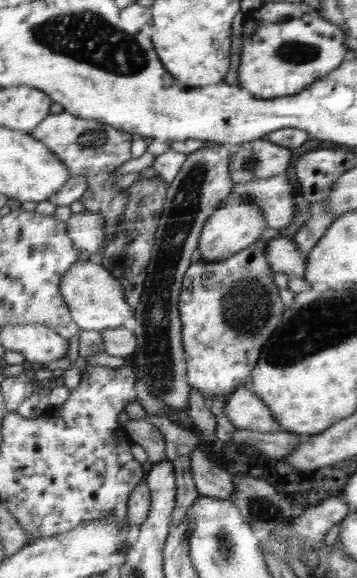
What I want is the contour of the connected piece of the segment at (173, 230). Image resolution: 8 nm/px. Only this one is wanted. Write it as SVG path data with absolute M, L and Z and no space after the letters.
M217 144L217 145L210 145L210 147L204 147L197 149L196 152L189 153L186 156L186 160L184 161L183 165L180 167L179 172L175 176L175 178L168 183L167 186L167 195L165 197L165 202L163 205L163 211L161 213L161 218L157 227L157 230L155 231L155 240L154 245L151 251L150 261L147 267L147 274L146 279L144 282L144 289L140 298L140 301L138 302L138 305L136 306L136 309L134 311L134 321L136 321L136 327L134 329L134 336L136 337L136 351L134 351L134 354L131 355L130 359L128 360L128 364L130 365L131 369L136 371L136 377L138 380L140 380L148 391L150 395L152 395L152 398L156 400L162 401L164 405L168 406L170 410L173 412L176 412L179 414L179 416L184 417L187 419L187 423L190 423L191 420L188 417L188 411L189 411L189 405L190 405L190 391L192 391L191 386L187 383L187 375L186 375L186 358L184 358L184 348L182 348L182 322L180 322L180 316L179 316L179 295L180 290L182 287L182 282L184 279L184 274L186 273L186 270L188 267L190 267L190 264L192 261L194 261L194 253L196 251L196 246L198 243L198 238L200 237L201 231L203 230L203 227L205 226L206 220L220 207L223 205L223 199L226 199L226 197L231 195L231 189L232 186L235 183L231 180L230 174L229 174L229 151L228 146L223 144Z

